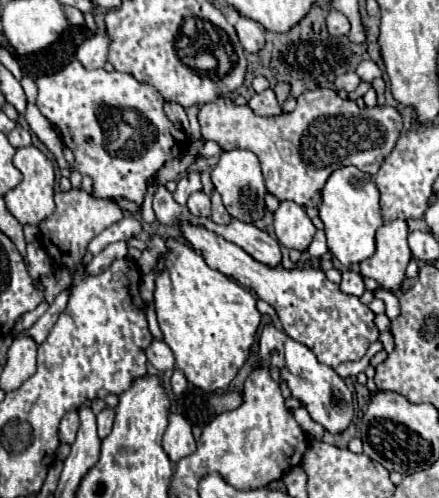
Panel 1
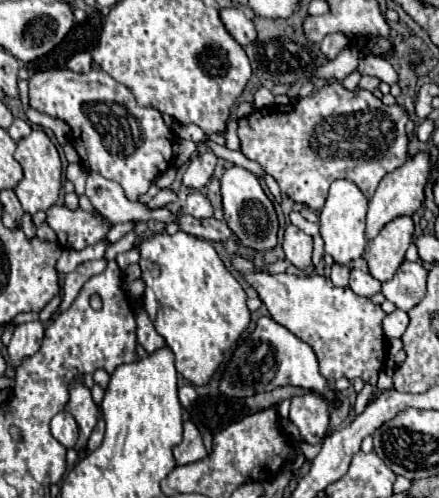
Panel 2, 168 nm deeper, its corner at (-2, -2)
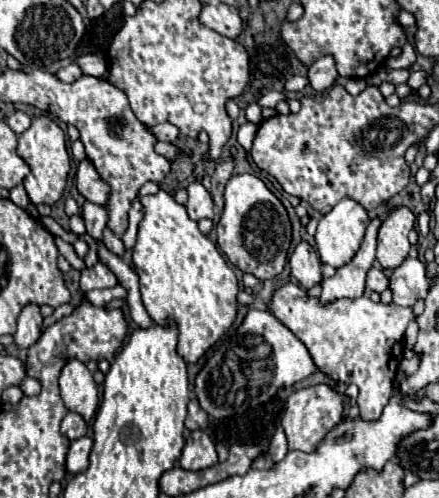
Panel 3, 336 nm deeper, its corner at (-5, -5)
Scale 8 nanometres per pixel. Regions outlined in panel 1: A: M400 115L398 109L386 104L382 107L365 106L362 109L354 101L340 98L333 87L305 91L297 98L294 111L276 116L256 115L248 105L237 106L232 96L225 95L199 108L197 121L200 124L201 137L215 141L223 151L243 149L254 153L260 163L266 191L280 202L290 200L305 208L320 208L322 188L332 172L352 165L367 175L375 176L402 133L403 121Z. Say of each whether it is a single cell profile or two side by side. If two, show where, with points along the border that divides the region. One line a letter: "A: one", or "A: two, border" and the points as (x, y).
A: one

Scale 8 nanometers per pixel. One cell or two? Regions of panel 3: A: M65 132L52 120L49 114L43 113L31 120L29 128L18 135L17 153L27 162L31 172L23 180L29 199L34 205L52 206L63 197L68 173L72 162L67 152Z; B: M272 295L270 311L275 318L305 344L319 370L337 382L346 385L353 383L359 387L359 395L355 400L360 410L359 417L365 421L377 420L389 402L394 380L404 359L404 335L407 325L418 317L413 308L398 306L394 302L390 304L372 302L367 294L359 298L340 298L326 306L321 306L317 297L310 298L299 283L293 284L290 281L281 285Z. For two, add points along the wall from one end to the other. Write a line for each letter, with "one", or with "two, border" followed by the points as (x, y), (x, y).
A: one
B: one

